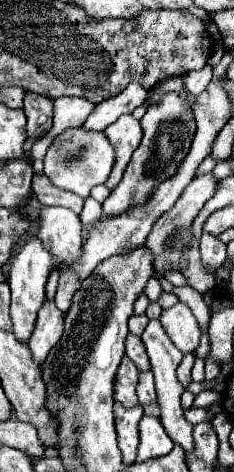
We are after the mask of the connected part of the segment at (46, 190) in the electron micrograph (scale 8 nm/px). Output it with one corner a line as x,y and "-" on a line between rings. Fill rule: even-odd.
34,174
32,190
34,190
36,198
40,200
40,204
44,204
44,206
66,206
76,214
82,212
84,200
80,196
76,196
74,192
56,188
44,174

